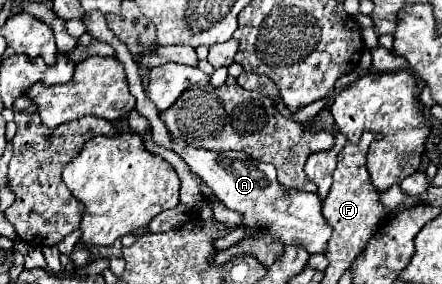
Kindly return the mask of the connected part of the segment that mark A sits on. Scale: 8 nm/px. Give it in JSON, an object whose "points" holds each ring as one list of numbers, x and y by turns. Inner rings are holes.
{"points":[[177,140,173,144,173,152,177,152,187,162,187,166,207,182,207,186,227,208,243,214,247,226,261,224,265,230,275,230,275,240,283,244,301,246,309,254,325,254,325,242,331,236,331,228,321,214,321,198,317,194,295,192,291,188,287,190,283,184,279,184,271,164,257,162,245,152,229,150,225,154,213,154,209,150,187,148,185,142],[287,194,291,194,291,200,285,198]]}

